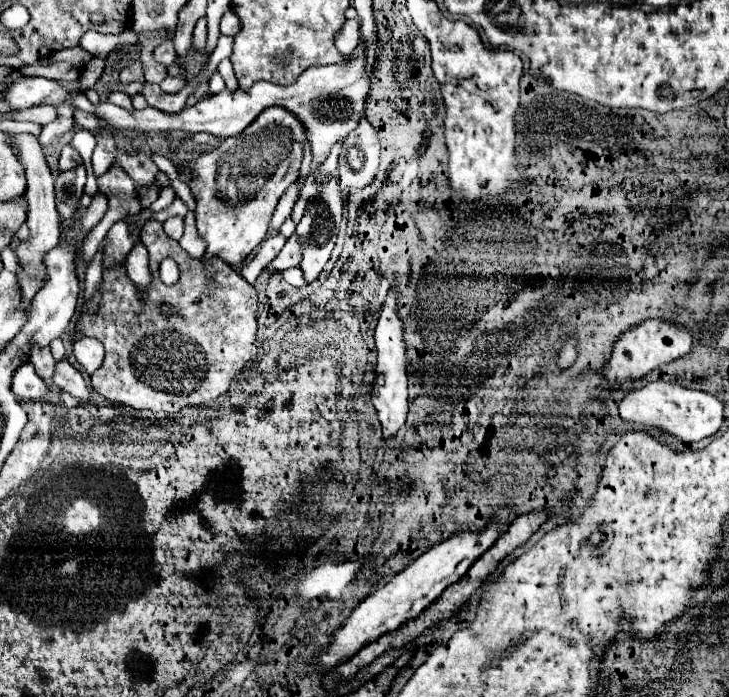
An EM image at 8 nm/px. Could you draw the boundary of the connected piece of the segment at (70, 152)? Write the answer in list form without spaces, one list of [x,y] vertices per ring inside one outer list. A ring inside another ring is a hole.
[[[66,145],[66,147],[62,149],[60,161],[58,161],[58,165],[60,165],[60,171],[68,171],[68,169],[72,169],[74,165],[80,165],[80,163],[82,163],[82,159],[80,159],[78,151],[76,151],[76,149],[72,149],[70,145]]]

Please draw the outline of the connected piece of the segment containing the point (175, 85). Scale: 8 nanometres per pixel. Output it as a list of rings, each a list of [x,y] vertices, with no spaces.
[[[168,75],[168,77],[160,83],[162,91],[168,91],[168,93],[174,93],[174,91],[182,89],[182,85],[186,85],[186,81],[184,81],[182,77],[172,77],[172,75]]]

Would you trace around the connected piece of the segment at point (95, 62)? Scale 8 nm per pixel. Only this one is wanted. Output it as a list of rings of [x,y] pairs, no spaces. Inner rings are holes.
[[[92,57],[92,61],[86,65],[86,69],[82,71],[82,87],[80,91],[86,91],[90,87],[94,87],[96,79],[102,75],[104,71],[104,65],[106,65],[106,59],[102,57]]]

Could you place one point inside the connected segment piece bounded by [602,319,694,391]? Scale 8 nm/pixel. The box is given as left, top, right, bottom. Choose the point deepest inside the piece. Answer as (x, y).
(645, 347)

